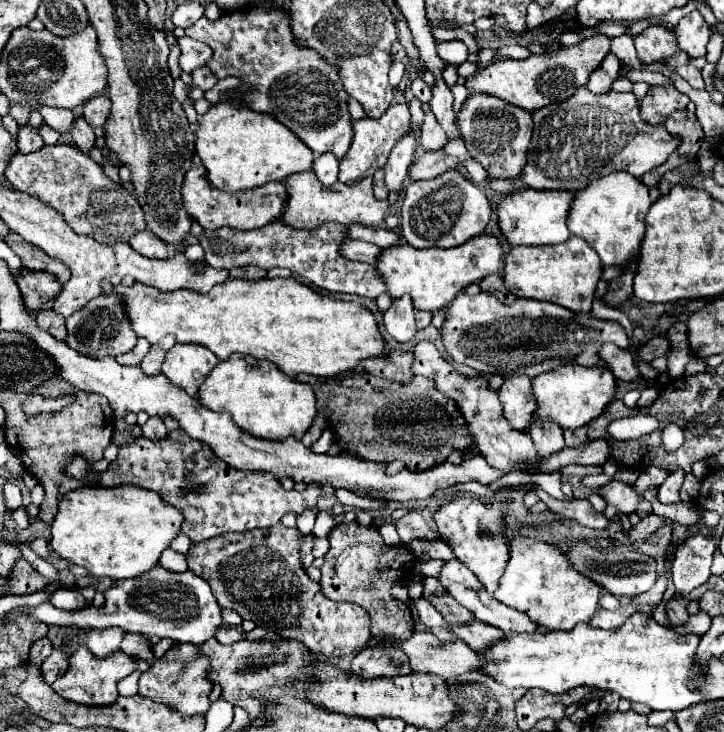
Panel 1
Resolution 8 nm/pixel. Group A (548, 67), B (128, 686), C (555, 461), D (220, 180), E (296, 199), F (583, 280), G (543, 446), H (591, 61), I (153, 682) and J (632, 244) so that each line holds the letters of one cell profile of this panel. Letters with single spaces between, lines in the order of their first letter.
A H
B
C
D
E
F
G
I
J

